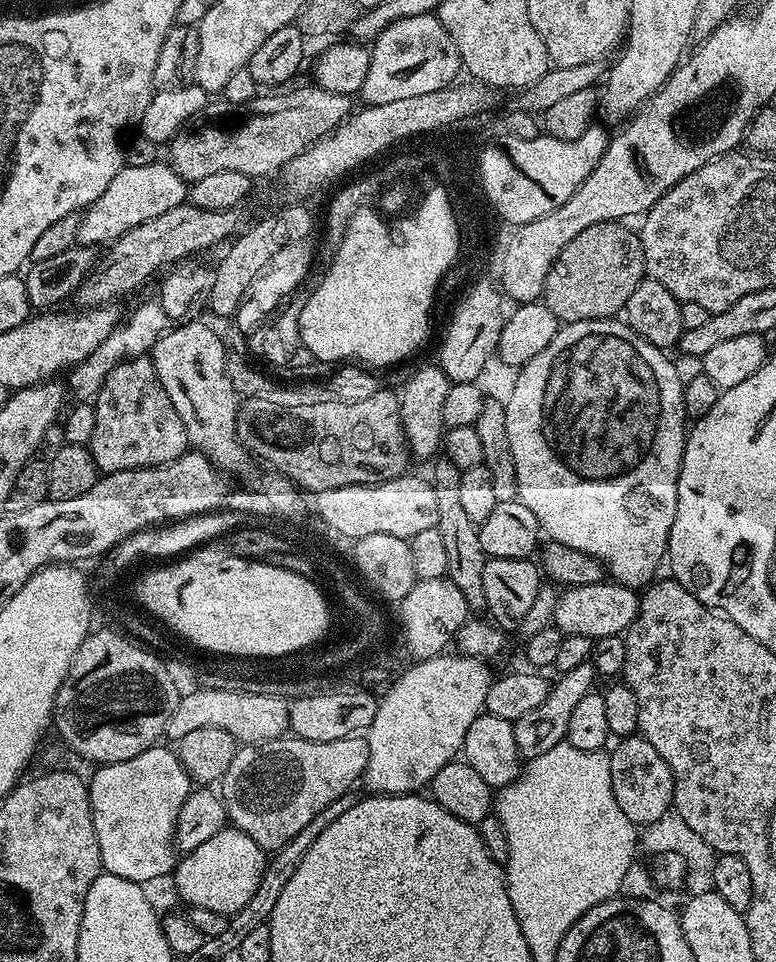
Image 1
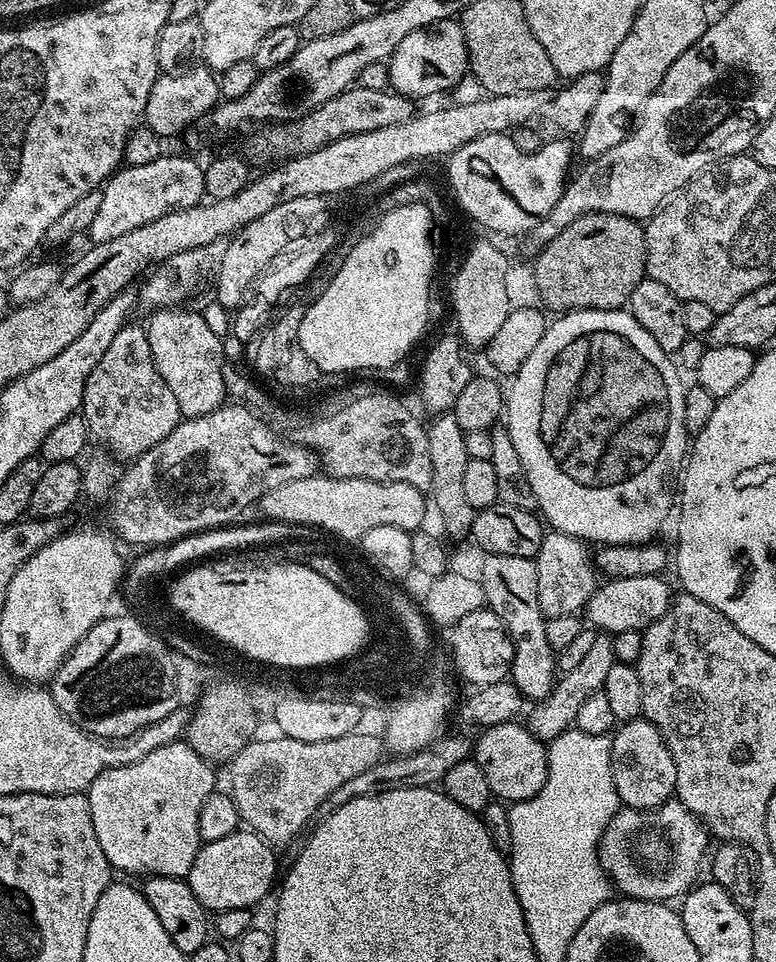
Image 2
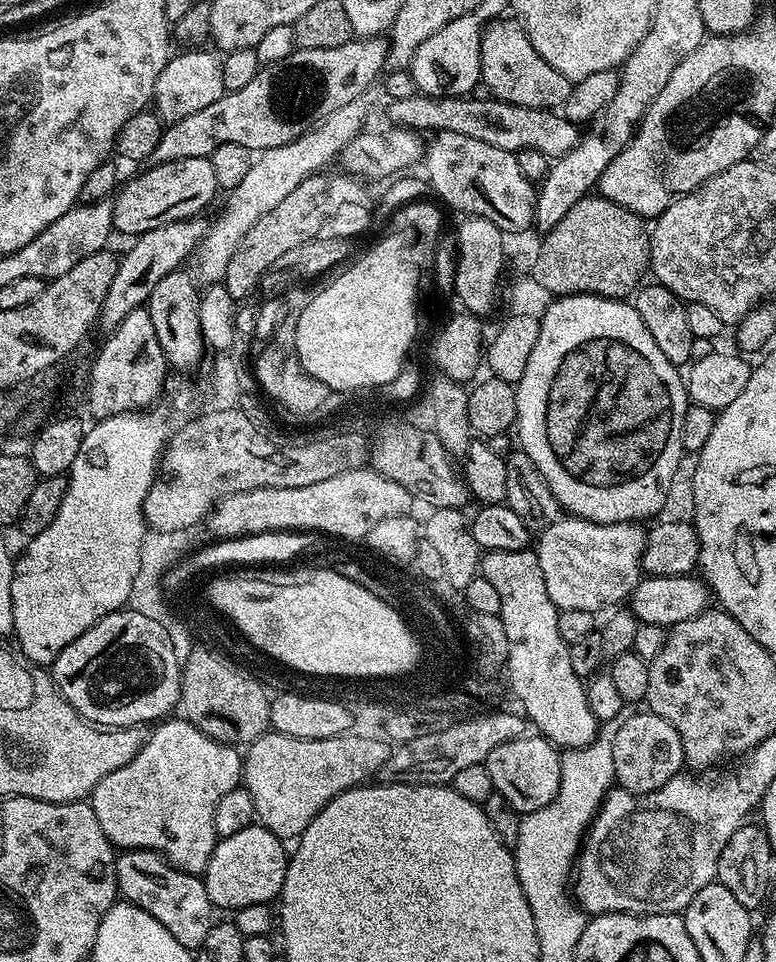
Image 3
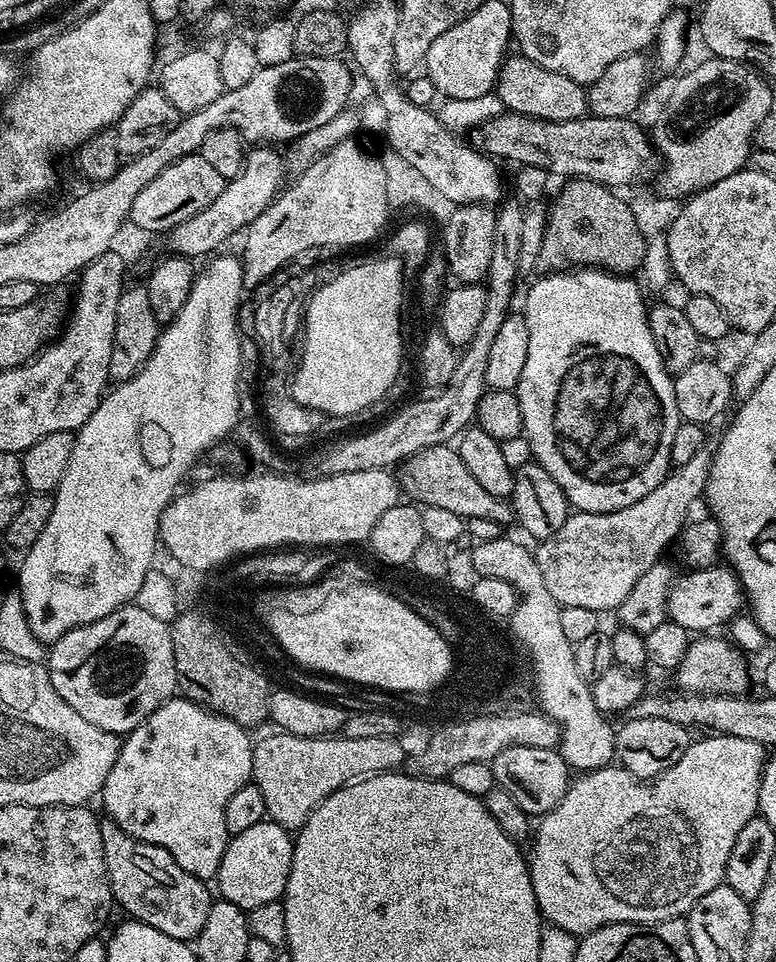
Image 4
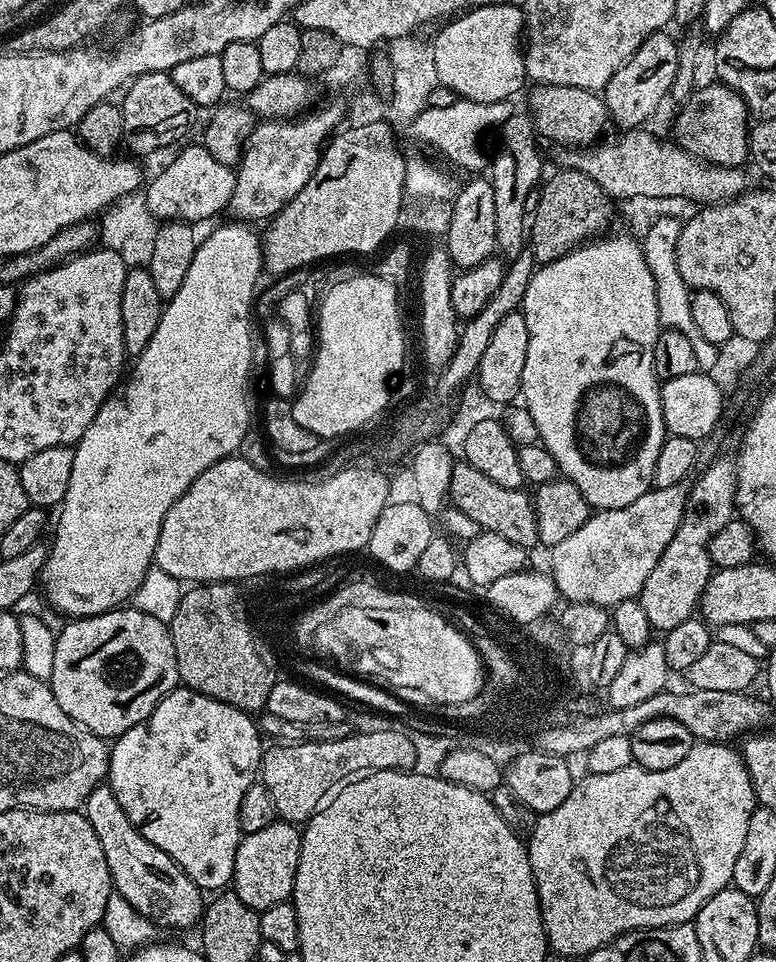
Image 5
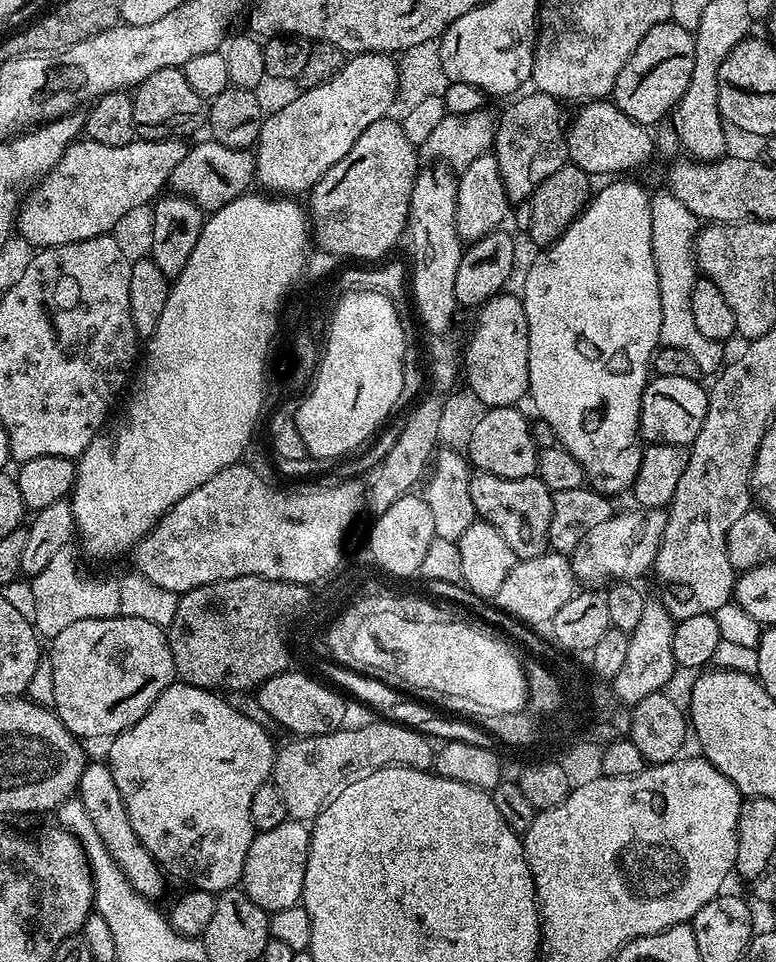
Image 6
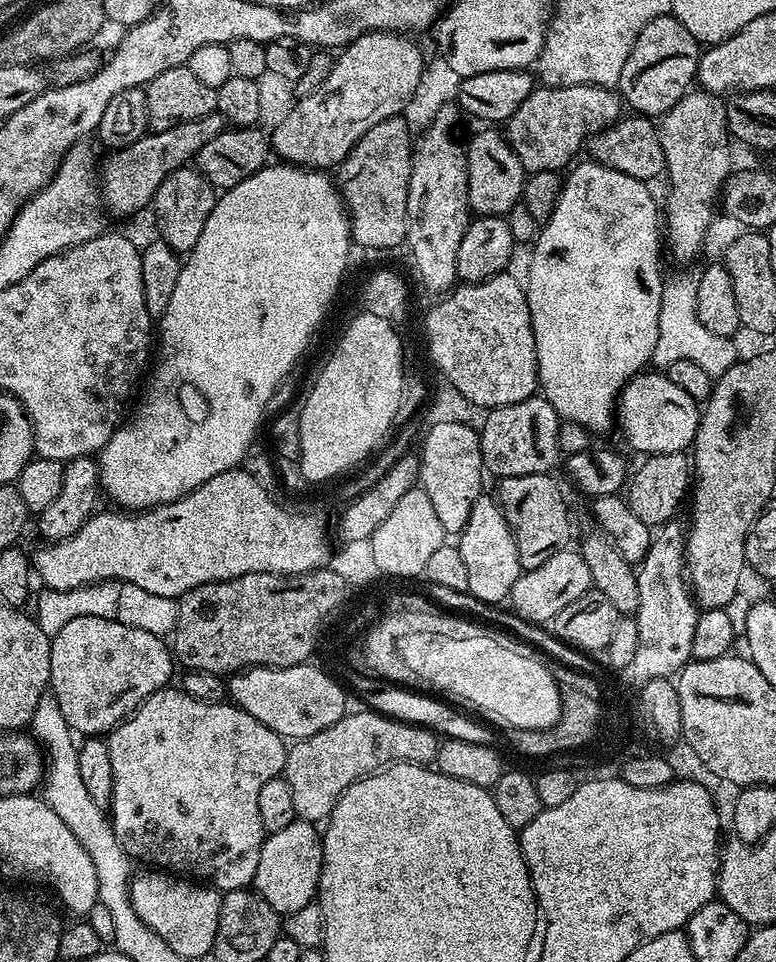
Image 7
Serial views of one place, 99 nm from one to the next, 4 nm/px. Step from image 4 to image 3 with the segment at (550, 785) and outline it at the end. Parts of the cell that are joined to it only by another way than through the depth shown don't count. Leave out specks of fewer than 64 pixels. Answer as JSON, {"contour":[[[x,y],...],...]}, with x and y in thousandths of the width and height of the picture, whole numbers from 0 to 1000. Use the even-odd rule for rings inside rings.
{"contour":[[[677,763],[644,775],[637,775],[622,796],[631,805],[635,820],[668,845],[698,842],[719,825],[722,816],[722,782],[715,773],[695,763]]]}

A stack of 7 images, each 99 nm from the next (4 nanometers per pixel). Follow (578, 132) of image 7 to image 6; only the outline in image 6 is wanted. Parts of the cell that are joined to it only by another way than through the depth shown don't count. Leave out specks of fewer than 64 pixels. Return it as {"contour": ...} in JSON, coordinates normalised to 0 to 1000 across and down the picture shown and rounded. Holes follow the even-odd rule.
{"contour":[[[686,94],[682,97],[682,100],[666,99],[659,105],[661,108],[638,126],[637,161],[660,210],[679,209],[705,183],[733,169],[724,125],[722,129],[723,105],[702,96]]]}

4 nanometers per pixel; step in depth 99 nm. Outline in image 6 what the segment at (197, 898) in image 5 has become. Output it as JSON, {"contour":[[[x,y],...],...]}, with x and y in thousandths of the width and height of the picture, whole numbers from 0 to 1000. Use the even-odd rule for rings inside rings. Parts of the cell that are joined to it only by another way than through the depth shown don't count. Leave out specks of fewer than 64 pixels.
{"contour":[[[133,789],[124,790],[120,794],[119,791],[110,793],[101,820],[101,831],[106,834],[106,838],[111,838],[111,846],[121,863],[126,863],[131,875],[137,875],[137,884],[142,884],[142,892],[152,896],[168,921],[173,921],[173,925],[178,925],[178,929],[183,929],[189,936],[205,937],[205,931],[211,927],[213,907],[201,893],[180,878],[178,867],[173,867],[173,859],[168,859],[168,846],[162,846],[157,825],[152,825],[152,817],[147,813],[144,797]]]}

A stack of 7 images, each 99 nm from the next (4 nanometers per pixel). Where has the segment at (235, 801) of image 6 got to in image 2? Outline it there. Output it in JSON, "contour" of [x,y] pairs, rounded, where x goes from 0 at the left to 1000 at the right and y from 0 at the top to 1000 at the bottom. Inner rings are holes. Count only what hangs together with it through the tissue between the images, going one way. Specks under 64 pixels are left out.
{"contour":[[[240,771],[215,773],[198,784],[188,784],[168,796],[139,798],[111,824],[116,834],[116,850],[121,850],[121,867],[126,867],[126,879],[143,896],[151,907],[171,906],[179,913],[192,911],[241,912],[245,900],[260,876],[258,871],[258,847],[260,838],[280,822],[280,799],[255,785]]]}

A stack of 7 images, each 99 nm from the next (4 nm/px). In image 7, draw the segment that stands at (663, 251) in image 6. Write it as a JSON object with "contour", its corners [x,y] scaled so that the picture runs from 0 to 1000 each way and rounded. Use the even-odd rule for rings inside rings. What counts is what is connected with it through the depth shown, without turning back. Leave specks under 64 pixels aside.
{"contour":[[[876,283],[872,287],[862,286],[857,290],[848,326],[848,360],[843,360],[840,369],[840,378],[847,384],[858,385],[869,376],[883,374],[905,380],[905,385],[920,393],[929,391],[950,376],[948,356],[945,350],[919,347],[916,343],[910,343],[910,339],[905,339],[905,335],[899,335],[893,284]]]}

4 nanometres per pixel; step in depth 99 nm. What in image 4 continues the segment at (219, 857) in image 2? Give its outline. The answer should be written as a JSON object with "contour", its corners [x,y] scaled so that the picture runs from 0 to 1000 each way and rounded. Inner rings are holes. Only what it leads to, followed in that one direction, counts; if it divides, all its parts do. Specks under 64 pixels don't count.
{"contour":[[[344,850],[298,870],[276,916],[277,922],[284,922],[282,935],[302,938],[302,942],[316,946],[361,936],[374,913],[378,876],[379,869],[372,862]]]}

